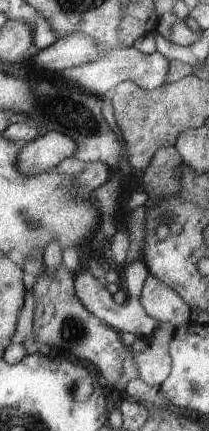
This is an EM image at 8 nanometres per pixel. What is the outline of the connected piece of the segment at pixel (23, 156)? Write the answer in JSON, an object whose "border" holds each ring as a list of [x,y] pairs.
{"border":[[[43,132],[39,138],[27,142],[19,148],[17,168],[25,176],[45,174],[57,168],[67,158],[73,158],[77,152],[77,142],[61,132]]]}

